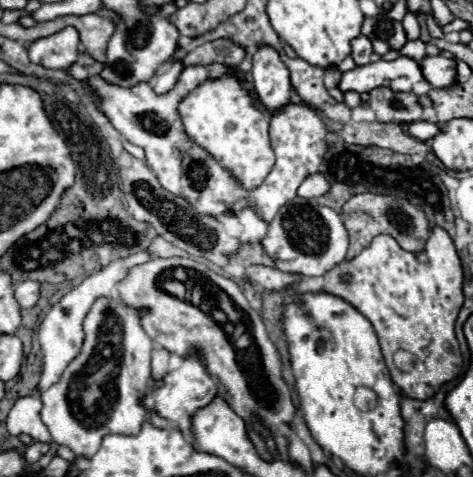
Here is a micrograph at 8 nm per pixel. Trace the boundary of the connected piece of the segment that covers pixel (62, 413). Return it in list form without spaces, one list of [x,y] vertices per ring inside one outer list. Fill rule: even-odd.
[[[98,298],[84,320],[84,346],[80,354],[68,364],[62,374],[62,380],[50,386],[42,398],[42,422],[46,424],[52,440],[56,444],[68,446],[76,456],[94,456],[100,448],[100,440],[104,434],[136,434],[140,424],[146,420],[146,410],[140,406],[140,396],[148,388],[150,378],[150,354],[154,348],[152,338],[144,332],[140,320],[144,316],[144,308],[128,308],[122,300],[114,298]]]

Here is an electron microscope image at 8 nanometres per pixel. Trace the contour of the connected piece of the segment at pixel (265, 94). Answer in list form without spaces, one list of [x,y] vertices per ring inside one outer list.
[[[260,46],[252,58],[250,78],[258,100],[268,112],[274,112],[290,102],[290,72],[280,54],[272,46]]]

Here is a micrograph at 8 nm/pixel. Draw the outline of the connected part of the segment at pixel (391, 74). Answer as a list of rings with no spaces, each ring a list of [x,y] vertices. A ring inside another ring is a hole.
[[[400,56],[398,60],[378,60],[366,66],[356,66],[340,76],[338,90],[370,92],[378,86],[390,86],[396,92],[410,92],[412,84],[422,80],[422,72],[416,60]]]

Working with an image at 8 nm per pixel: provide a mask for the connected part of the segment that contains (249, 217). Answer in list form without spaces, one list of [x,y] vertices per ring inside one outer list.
[[[242,210],[238,216],[238,222],[242,226],[242,234],[240,234],[240,242],[242,244],[258,244],[260,240],[264,240],[264,236],[268,234],[268,224],[262,222],[252,210]]]

